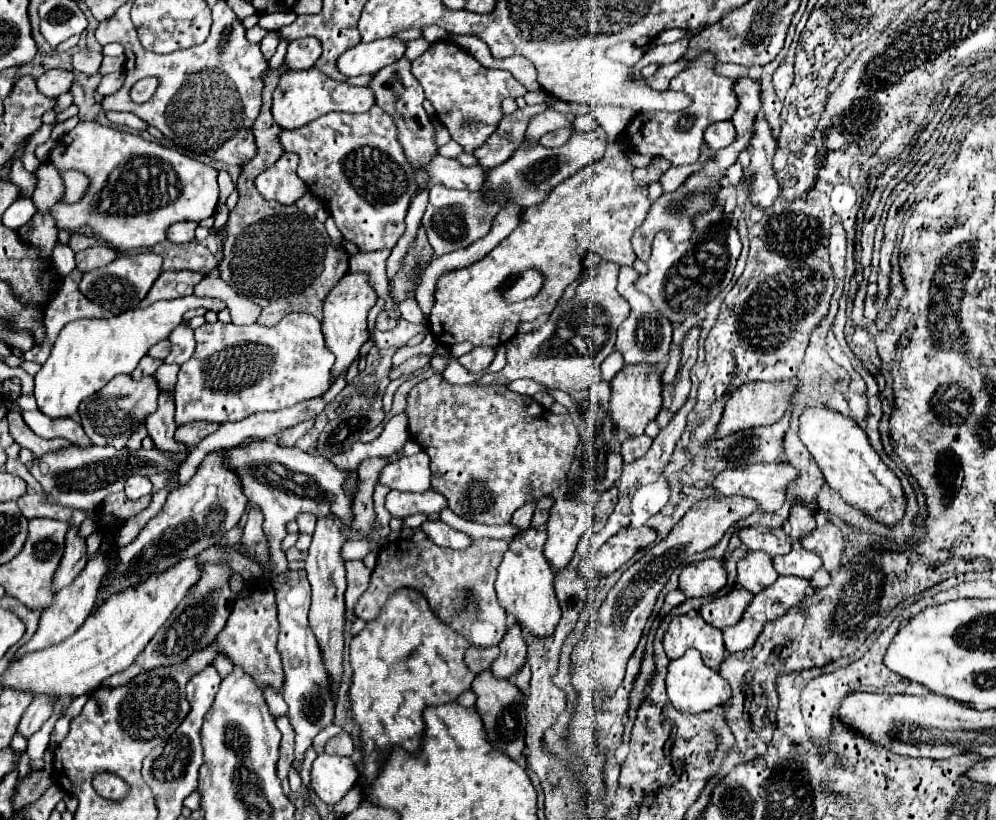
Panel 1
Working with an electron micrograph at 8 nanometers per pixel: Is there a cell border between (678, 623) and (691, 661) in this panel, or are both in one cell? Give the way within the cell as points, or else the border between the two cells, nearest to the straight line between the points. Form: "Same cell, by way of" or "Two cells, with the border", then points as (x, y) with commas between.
Two cells, with the border (671, 660), (682, 657), (685, 651), (693, 648), (699, 651), (701, 659), (707, 667), (718, 670)

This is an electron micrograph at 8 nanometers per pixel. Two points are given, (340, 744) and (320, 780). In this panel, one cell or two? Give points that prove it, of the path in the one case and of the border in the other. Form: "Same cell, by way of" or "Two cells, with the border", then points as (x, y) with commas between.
Two cells, with the border (325, 752), (329, 755), (340, 755), (345, 757), (352, 756)

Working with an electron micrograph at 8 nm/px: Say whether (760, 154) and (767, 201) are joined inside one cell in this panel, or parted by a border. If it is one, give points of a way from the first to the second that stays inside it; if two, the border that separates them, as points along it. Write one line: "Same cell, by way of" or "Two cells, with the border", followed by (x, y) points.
Same cell, by way of (768, 192)

